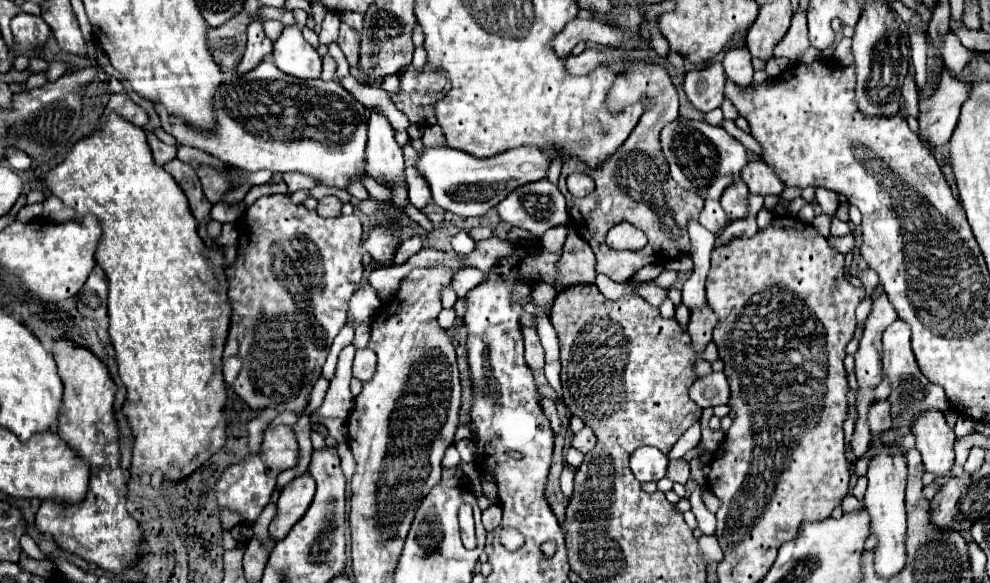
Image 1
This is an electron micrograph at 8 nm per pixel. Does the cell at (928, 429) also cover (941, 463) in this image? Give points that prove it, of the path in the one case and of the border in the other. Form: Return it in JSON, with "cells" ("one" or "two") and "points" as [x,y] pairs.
{"cells":"one","points":[[937,446]]}

